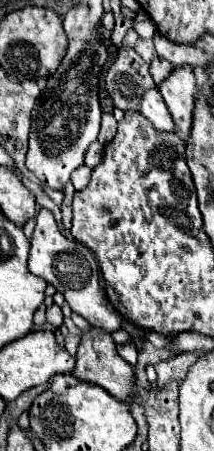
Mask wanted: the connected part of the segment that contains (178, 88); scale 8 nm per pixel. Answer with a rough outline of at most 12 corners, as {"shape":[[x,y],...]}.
{"shape":[[176,67],[162,83],[162,97],[176,133],[190,135],[196,77]]}

